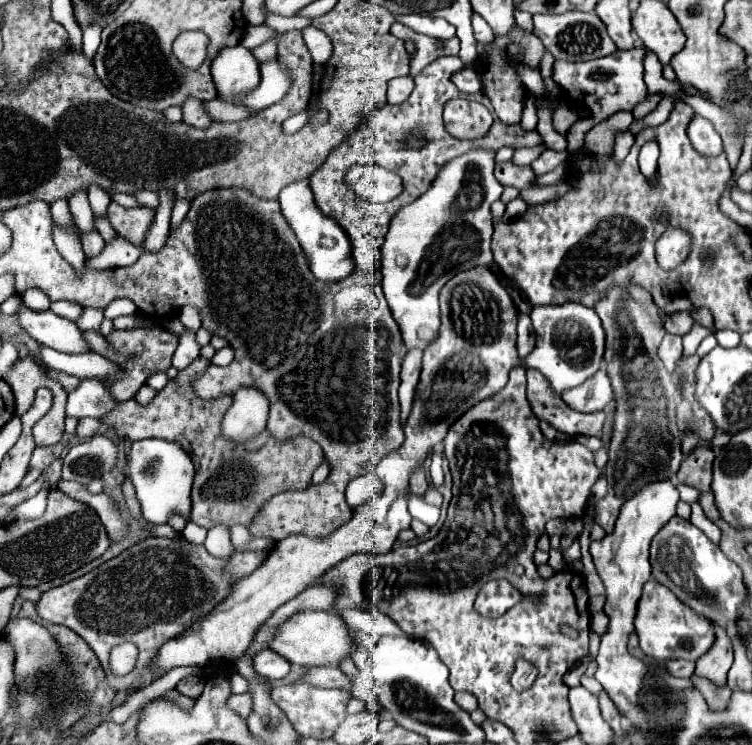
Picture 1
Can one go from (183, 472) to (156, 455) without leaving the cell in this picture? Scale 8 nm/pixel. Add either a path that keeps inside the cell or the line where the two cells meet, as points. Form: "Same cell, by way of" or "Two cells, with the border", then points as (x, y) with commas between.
Same cell, by way of (169, 458)

